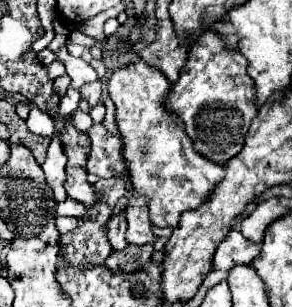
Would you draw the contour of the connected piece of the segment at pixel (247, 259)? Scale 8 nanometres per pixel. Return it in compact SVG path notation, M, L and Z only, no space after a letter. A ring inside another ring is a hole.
M231 229L227 239L217 247L213 257L213 269L229 271L235 265L249 265L261 251L261 245L253 245L241 235L239 229Z

